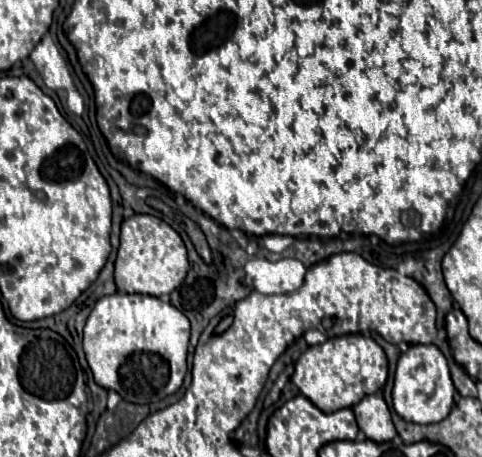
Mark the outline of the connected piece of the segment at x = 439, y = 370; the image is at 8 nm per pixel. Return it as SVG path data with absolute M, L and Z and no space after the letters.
M415 344L399 356L393 384L393 408L395 412L413 424L433 424L443 420L453 406L455 386L449 376L445 356L435 344Z

